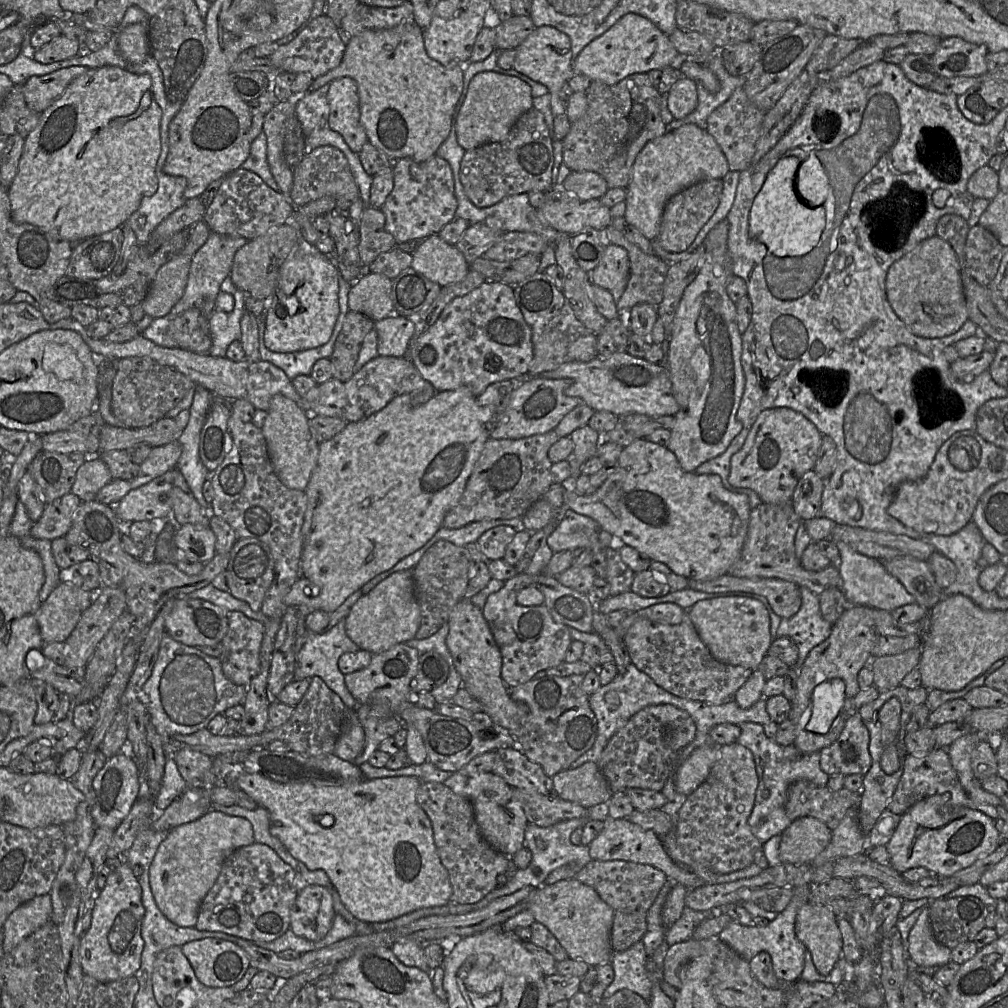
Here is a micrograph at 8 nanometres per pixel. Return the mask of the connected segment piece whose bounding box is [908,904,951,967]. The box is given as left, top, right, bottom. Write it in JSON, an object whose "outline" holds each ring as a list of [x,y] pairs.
{"outline":[[[929,904],[911,928],[908,943],[911,959],[918,966],[941,967],[951,960],[951,949],[938,943],[933,936]]]}

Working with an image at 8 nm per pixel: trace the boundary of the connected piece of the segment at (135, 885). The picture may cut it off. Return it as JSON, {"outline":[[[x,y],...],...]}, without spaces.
{"outline":[[[123,860],[121,866],[107,876],[105,887],[96,896],[91,926],[80,939],[80,962],[84,975],[103,983],[135,975],[144,949],[141,935],[144,915],[141,885],[132,867]]]}

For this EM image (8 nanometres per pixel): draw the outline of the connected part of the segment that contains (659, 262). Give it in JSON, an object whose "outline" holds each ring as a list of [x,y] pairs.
{"outline":[[[612,225],[606,228],[610,243],[626,249],[630,262],[630,276],[626,289],[617,302],[621,314],[641,303],[658,306],[663,299],[663,288],[669,264],[654,254],[643,252],[629,242]]]}

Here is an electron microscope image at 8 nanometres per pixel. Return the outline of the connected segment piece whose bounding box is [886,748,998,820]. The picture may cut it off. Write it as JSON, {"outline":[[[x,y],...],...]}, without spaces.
{"outline":[[[934,748],[922,757],[907,754],[904,761],[903,773],[899,779],[895,792],[887,802],[886,809],[894,814],[903,815],[916,802],[935,794],[942,795],[944,793],[951,794],[952,804],[980,811],[994,820],[998,818],[998,812],[995,806],[977,804],[969,798],[961,786],[957,773],[952,767],[946,748]]]}

